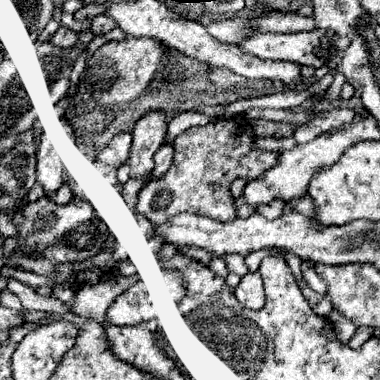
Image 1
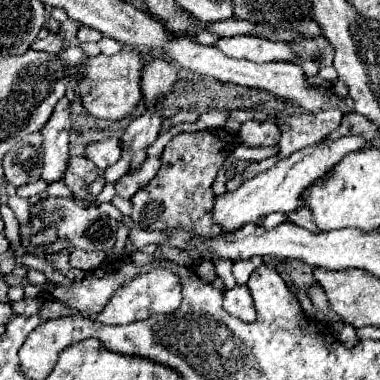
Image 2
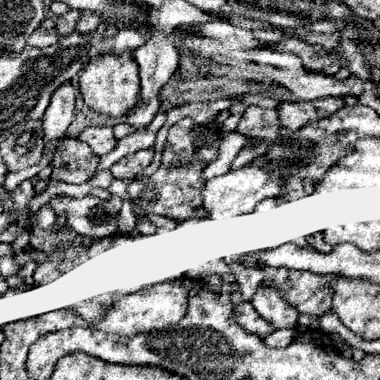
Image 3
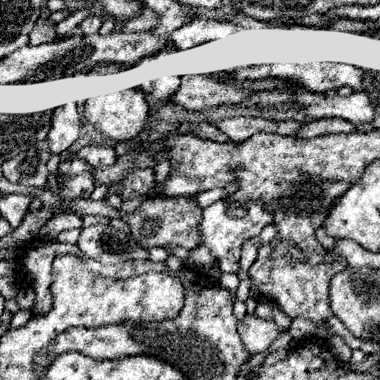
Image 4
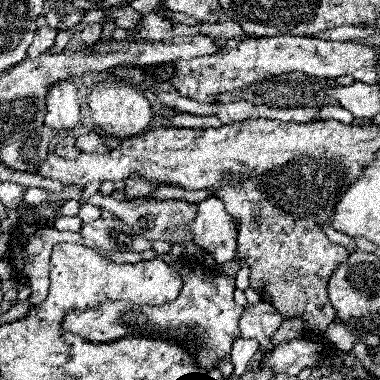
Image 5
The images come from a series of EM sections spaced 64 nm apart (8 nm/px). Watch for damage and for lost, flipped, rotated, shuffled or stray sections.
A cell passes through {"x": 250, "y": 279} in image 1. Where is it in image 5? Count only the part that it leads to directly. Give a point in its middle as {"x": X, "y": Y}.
{"x": 260, "y": 322}

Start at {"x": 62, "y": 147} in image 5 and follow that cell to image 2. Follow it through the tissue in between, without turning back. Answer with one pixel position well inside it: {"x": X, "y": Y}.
{"x": 85, "y": 181}

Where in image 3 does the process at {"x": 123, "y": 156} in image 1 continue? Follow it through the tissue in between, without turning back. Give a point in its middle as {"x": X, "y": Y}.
{"x": 102, "y": 140}

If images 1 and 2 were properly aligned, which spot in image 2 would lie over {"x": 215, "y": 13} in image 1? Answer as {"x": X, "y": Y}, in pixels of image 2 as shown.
{"x": 206, "y": 19}

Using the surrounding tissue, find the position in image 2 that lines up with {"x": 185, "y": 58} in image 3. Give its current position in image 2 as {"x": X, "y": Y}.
{"x": 189, "y": 72}

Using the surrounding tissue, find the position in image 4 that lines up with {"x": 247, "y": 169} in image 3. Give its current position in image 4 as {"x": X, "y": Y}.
{"x": 252, "y": 193}

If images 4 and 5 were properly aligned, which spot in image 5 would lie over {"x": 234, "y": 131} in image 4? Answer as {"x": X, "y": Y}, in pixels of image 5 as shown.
{"x": 233, "y": 118}

